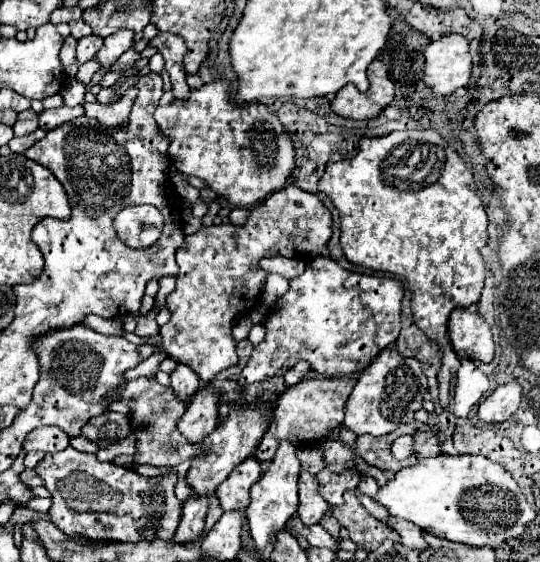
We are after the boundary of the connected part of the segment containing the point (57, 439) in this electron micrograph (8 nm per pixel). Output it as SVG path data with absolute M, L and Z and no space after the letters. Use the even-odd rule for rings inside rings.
M45 426L45 428L35 428L33 432L27 434L23 448L25 450L41 450L41 452L57 452L69 446L69 436L63 434L63 430Z

